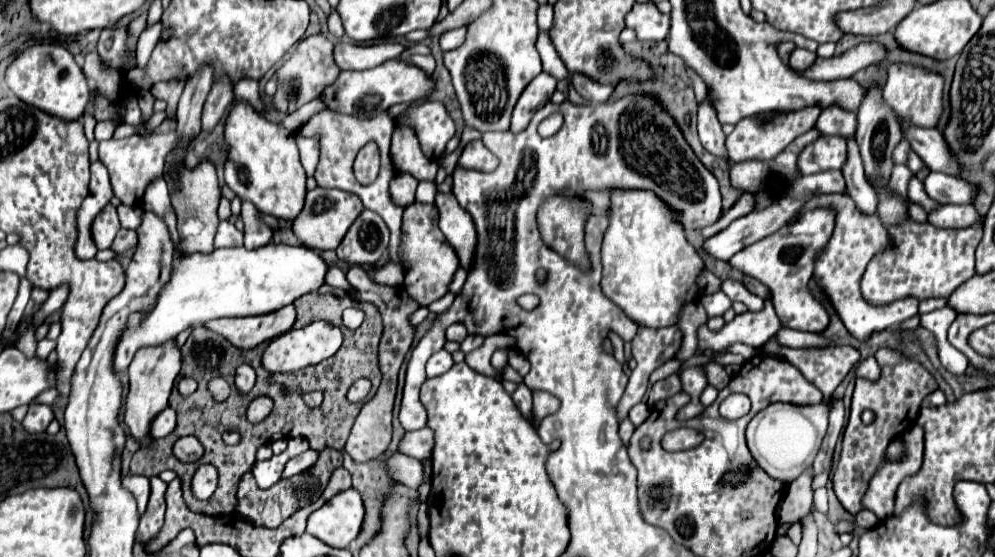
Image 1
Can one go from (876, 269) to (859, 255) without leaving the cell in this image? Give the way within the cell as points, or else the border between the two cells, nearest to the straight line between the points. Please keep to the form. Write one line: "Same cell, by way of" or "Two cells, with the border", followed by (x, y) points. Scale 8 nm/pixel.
Two cells, with the border (890, 245), (886, 249), (874, 253), (873, 258), (866, 265), (866, 270), (860, 283), (862, 293)

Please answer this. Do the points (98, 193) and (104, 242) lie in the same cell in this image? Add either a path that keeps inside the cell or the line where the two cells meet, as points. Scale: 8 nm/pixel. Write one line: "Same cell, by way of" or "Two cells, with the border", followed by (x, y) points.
Two cells, with the border (96, 250), (92, 239), (91, 226), (99, 212), (110, 203)

